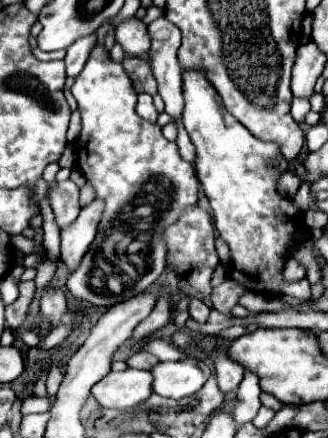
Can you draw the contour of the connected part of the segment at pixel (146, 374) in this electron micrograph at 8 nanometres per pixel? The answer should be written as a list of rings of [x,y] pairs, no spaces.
[[[126,369],[112,371],[102,381],[92,387],[92,397],[100,407],[106,409],[128,409],[140,405],[152,393],[152,375],[150,371]]]

